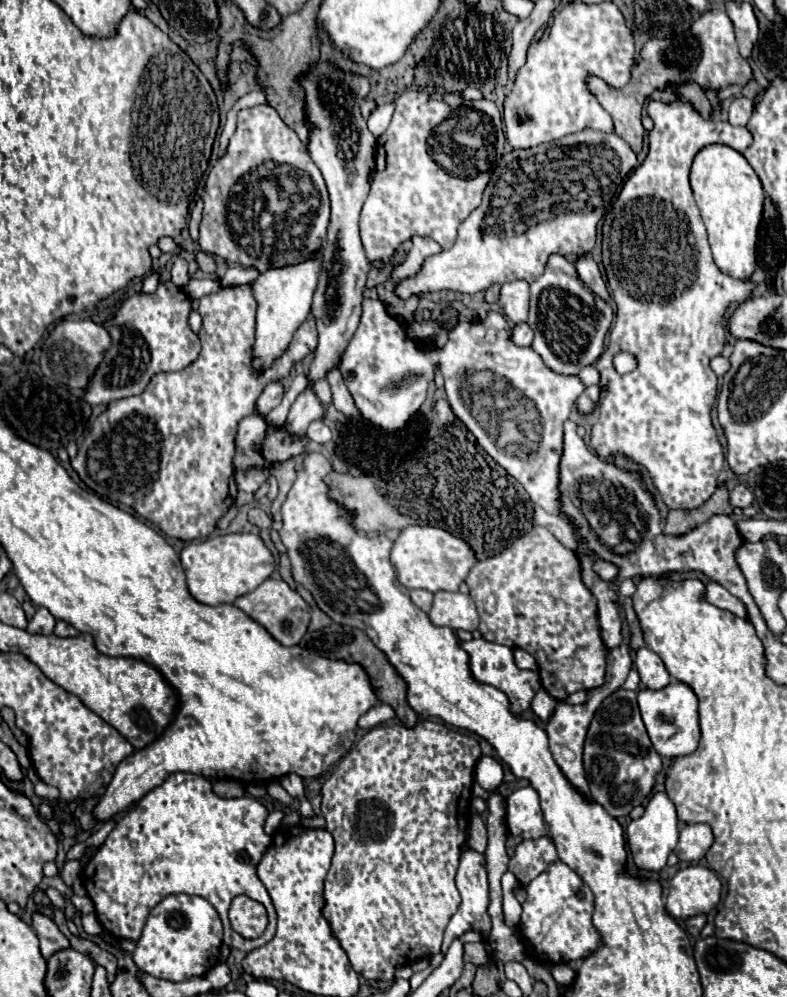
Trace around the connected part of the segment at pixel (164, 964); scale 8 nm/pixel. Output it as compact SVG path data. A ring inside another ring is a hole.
M170 895L160 901L144 925L142 937L132 953L138 969L152 977L166 981L184 981L196 975L204 975L218 963L218 951L222 945L222 923L216 909L202 897L194 895Z

